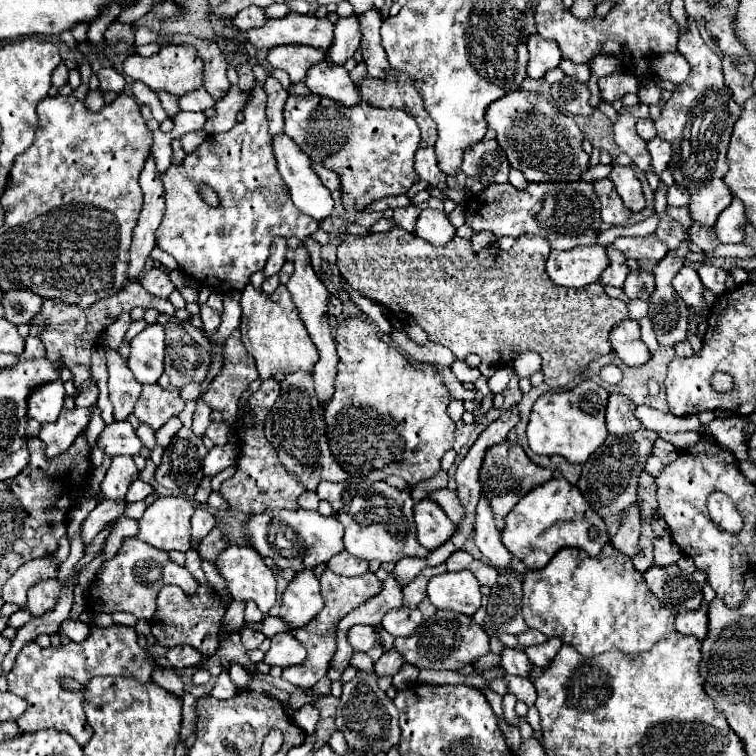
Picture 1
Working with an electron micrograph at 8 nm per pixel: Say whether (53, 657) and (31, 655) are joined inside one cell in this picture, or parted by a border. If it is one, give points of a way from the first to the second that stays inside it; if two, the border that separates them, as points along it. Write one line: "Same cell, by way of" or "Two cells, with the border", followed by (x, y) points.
Same cell, by way of (45, 661)

